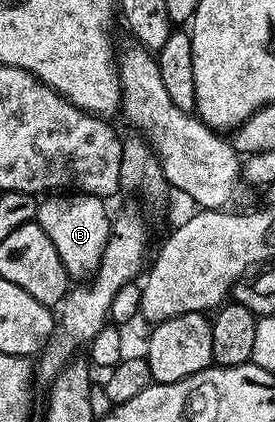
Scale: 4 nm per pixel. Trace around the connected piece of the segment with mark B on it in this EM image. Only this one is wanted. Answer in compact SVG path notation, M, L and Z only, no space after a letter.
M78 192L71 195L53 194L39 202L38 224L45 228L45 236L53 241L70 279L86 280L95 273L100 264L113 221L106 206L104 199Z

